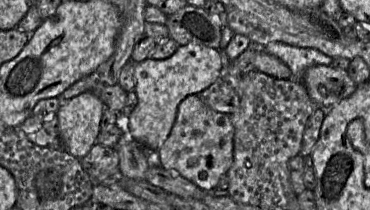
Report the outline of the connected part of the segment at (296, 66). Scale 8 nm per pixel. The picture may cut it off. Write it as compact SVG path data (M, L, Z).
M269 43L263 50L282 60L291 70L293 79L301 81L307 68L316 65L330 66L333 58L312 48L300 48L284 43Z

